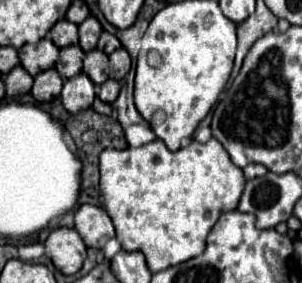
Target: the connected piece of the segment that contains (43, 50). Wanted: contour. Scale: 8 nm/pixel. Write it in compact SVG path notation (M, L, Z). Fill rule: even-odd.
M40 39L38 43L24 45L20 49L20 65L34 77L40 71L52 69L58 61L58 47L50 39Z

